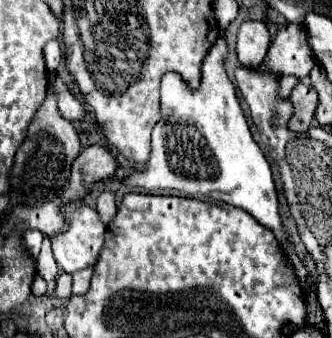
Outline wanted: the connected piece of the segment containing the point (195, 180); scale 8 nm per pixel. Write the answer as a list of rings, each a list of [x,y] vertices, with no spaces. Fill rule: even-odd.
[[[218,39],[204,59],[202,83],[198,89],[184,85],[184,81],[180,81],[176,73],[162,77],[162,121],[154,127],[154,131],[162,131],[162,137],[154,139],[154,149],[144,169],[130,173],[122,179],[122,183],[132,188],[143,188],[145,192],[176,189],[188,197],[216,195],[220,199],[224,197],[224,201],[228,201],[228,195],[232,195],[232,191],[238,191],[240,203],[232,205],[248,211],[258,223],[262,223],[276,235],[282,247],[286,247],[290,235],[284,229],[278,213],[274,177],[262,149],[252,139],[246,117],[236,99],[236,89],[224,73],[226,55],[226,41]]]

